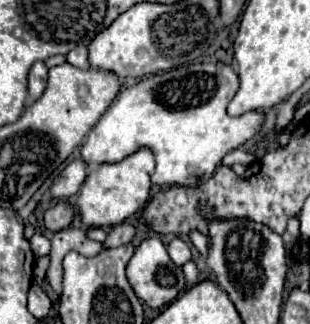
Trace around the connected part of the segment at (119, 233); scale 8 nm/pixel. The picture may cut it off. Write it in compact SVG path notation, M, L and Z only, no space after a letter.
M118 224L108 232L108 238L104 244L106 244L106 248L118 248L122 244L132 242L134 234L136 234L136 228L132 224Z

